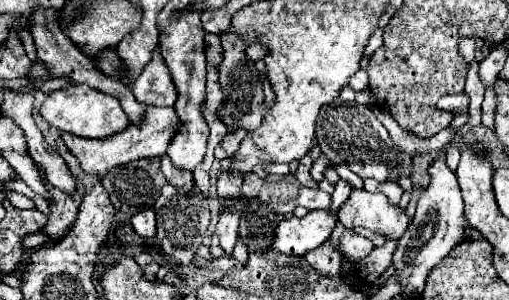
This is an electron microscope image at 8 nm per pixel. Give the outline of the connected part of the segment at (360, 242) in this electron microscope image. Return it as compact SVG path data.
M343 230L343 238L341 238L341 254L347 258L353 258L355 262L363 260L365 256L371 254L373 250L373 242L361 234L355 234L355 230Z

